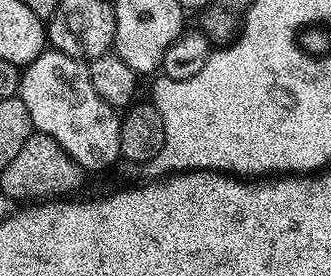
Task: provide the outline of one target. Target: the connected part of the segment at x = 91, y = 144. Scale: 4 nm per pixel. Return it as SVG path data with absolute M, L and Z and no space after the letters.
M48 48L22 70L17 96L29 110L32 130L49 135L85 171L107 169L120 160L120 114L93 87L88 62Z

